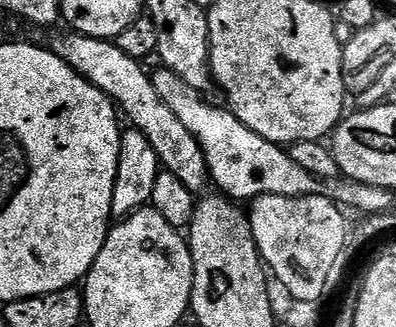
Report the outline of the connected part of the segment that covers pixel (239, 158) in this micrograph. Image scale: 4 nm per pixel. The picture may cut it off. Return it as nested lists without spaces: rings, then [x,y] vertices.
[[[161,66],[158,69],[158,72],[154,71],[151,77],[159,98],[175,112],[179,121],[183,122],[187,130],[195,137],[205,155],[208,175],[211,177],[212,183],[217,183],[222,188],[218,189],[228,199],[234,202],[242,202],[241,200],[252,202],[261,195],[303,196],[315,195],[322,191],[322,181],[316,180],[311,174],[307,174],[307,170],[303,170],[303,166],[297,165],[295,158],[291,158],[282,145],[272,144],[267,138],[255,134],[255,130],[243,126],[243,122],[239,122],[239,118],[235,118],[228,107],[216,108],[215,105],[208,104],[205,101],[208,99],[202,93],[195,91],[191,86],[187,86],[187,82],[183,82],[183,78],[176,76],[170,68]]]

